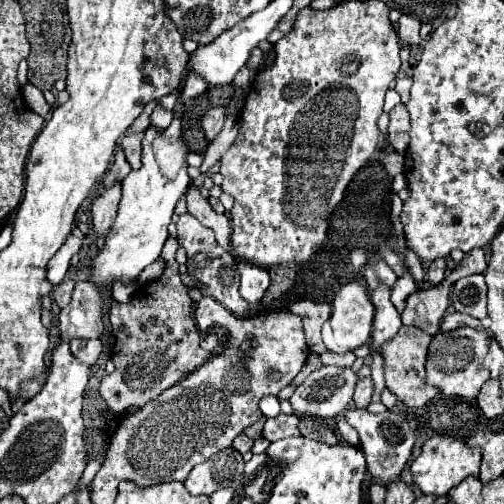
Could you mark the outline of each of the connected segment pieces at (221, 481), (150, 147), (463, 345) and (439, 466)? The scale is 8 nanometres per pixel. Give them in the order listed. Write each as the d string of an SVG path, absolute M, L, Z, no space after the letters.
M227 447L225 451L215 453L205 463L195 465L183 481L183 485L191 495L211 495L213 491L223 489L231 485L235 479L239 479L243 475L243 469L243 455L233 447Z
M173 117L171 125L165 131L159 131L157 127L149 127L143 137L143 155L141 155L141 169L131 171L123 183L123 197L119 203L117 219L109 231L109 237L99 251L99 255L91 263L91 279L99 287L111 285L115 279L121 279L125 283L137 281L139 273L157 261L157 257L163 251L165 241L169 239L169 223L173 217L173 209L177 201L185 195L189 189L189 147L183 139L183 117Z
M459 327L449 333L437 333L429 345L427 353L427 383L437 387L445 395L459 395L465 399L477 397L483 383L489 379L489 371L481 367L487 353L489 333L477 331L473 327Z
M431 437L423 445L421 455L411 463L413 483L425 495L447 495L449 489L459 485L465 477L469 475L479 477L479 461L481 461L479 447L467 447L463 441L455 437Z

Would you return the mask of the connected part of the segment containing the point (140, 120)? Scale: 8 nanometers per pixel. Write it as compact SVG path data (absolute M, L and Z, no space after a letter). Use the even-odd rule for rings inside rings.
M149 101L147 105L145 105L145 109L143 109L143 113L135 119L135 123L129 127L129 131L135 131L135 133L141 133L141 131L145 131L147 127L149 127L149 117L151 117L151 111L153 111L153 107L155 107L155 103L153 101Z

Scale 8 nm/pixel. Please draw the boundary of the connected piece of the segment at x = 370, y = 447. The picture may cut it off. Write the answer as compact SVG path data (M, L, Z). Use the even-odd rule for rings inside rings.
M349 409L345 413L345 419L351 427L357 429L357 433L361 437L361 449L365 453L367 469L369 469L371 477L381 481L383 485L397 479L399 473L403 471L403 467L411 455L413 443L415 443L415 435L413 435L409 423L405 421L405 417L395 411L385 411L383 415L371 415L367 409Z

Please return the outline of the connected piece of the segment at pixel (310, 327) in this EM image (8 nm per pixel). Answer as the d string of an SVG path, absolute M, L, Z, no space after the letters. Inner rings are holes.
M301 299L301 301L291 305L291 313L297 313L303 317L305 337L307 337L309 349L319 353L319 355L325 353L327 347L321 341L321 327L331 317L331 305L329 303L317 303L311 299Z

